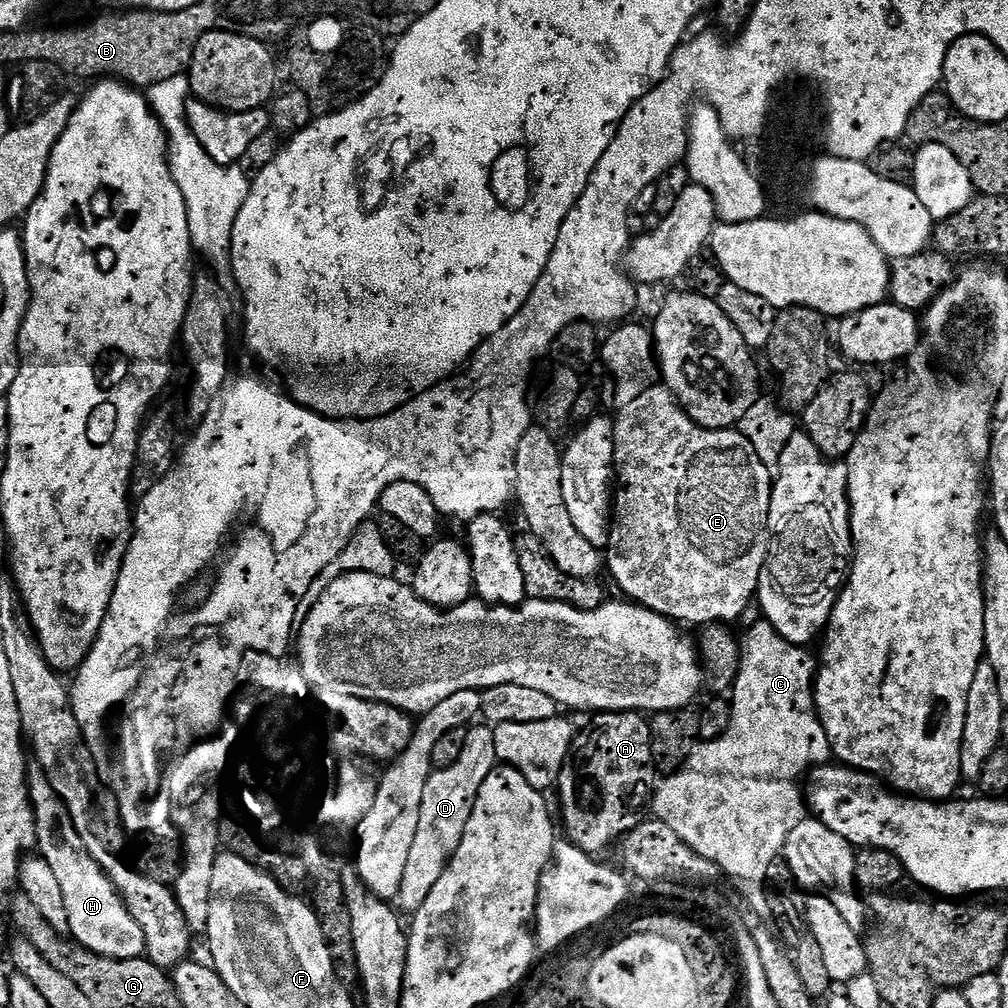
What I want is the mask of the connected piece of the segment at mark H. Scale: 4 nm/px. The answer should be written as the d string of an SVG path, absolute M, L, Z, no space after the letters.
M39 766L29 767L28 770L28 797L32 799L32 813L36 815L36 842L35 847L39 855L54 870L54 878L58 878L58 886L62 888L62 899L66 902L66 914L68 915L67 931L72 932L71 939L83 948L93 952L109 962L118 960L139 960L145 955L144 936L132 923L132 916L124 907L119 892L108 880L108 875L100 869L88 856L84 849L84 843L74 830L72 821L68 819L68 811L64 809L64 803L56 797L50 782L44 771Z

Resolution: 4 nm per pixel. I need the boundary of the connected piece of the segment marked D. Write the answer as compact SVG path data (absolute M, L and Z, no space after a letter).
M476 727L467 729L466 746L462 746L462 754L458 754L458 762L443 769L439 773L440 780L439 776L428 780L426 790L422 790L418 834L414 834L414 846L410 850L410 858L406 858L406 874L402 878L398 897L398 908L401 913L415 914L422 906L422 902L430 898L430 890L434 890L438 878L442 878L446 866L462 842L466 822L470 822L470 814L476 805L478 790L482 790L482 782L486 782L493 768L497 767L492 728Z

